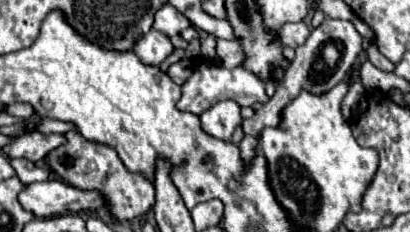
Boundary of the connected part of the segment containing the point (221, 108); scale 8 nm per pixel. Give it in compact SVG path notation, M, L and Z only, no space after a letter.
M226 100L222 104L216 104L214 108L206 110L202 116L202 130L214 138L220 140L230 140L232 132L236 126L240 126L242 116L240 116L240 106L234 104L232 100Z

